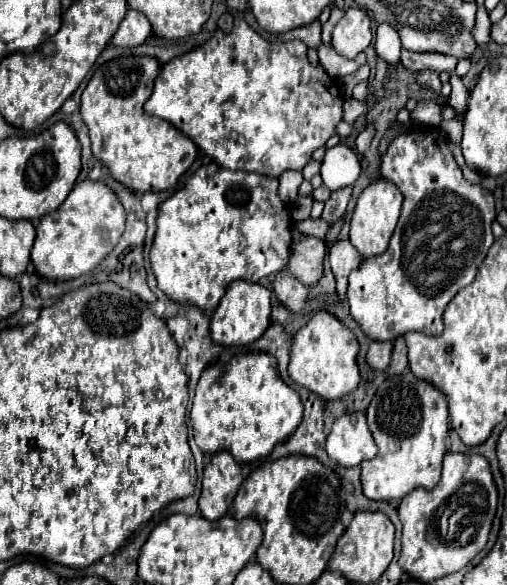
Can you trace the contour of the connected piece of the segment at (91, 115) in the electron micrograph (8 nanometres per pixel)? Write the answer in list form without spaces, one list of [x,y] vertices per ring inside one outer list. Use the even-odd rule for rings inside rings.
[[[117,57],[95,71],[79,105],[81,117],[89,127],[93,155],[107,165],[115,181],[137,193],[171,189],[197,155],[197,147],[187,135],[143,111],[159,69],[161,65],[155,57]]]

